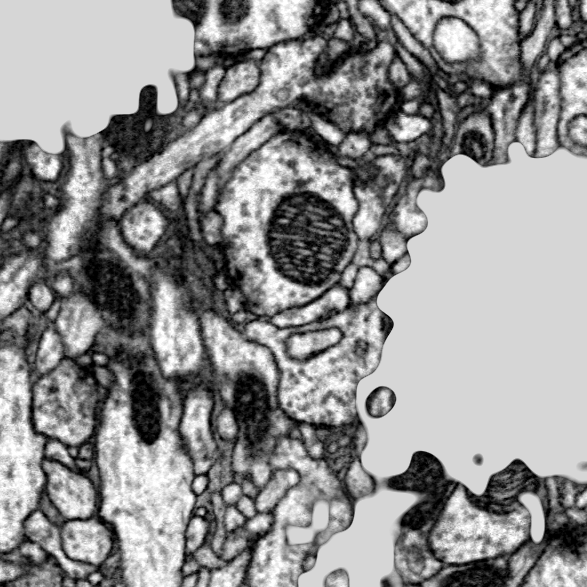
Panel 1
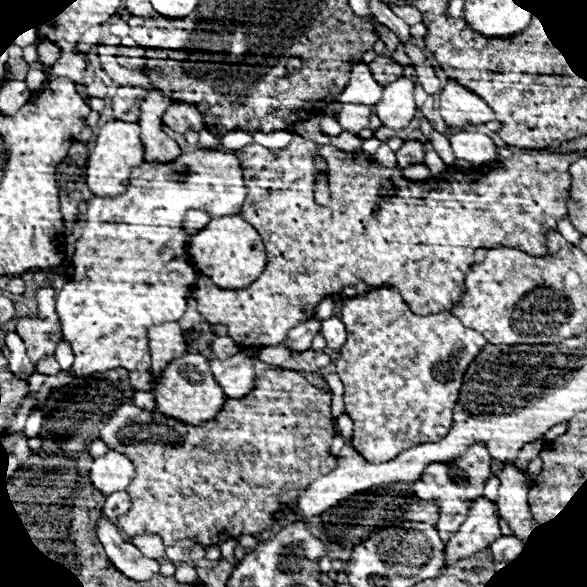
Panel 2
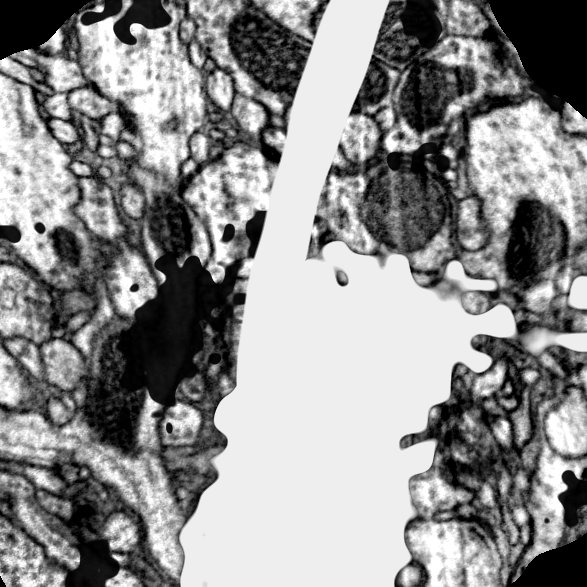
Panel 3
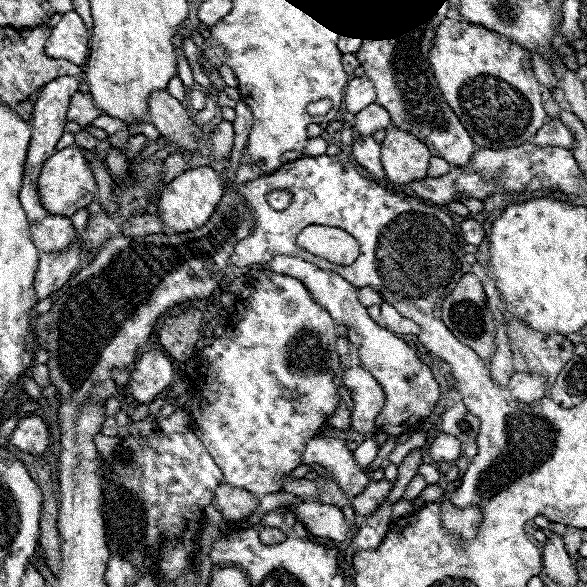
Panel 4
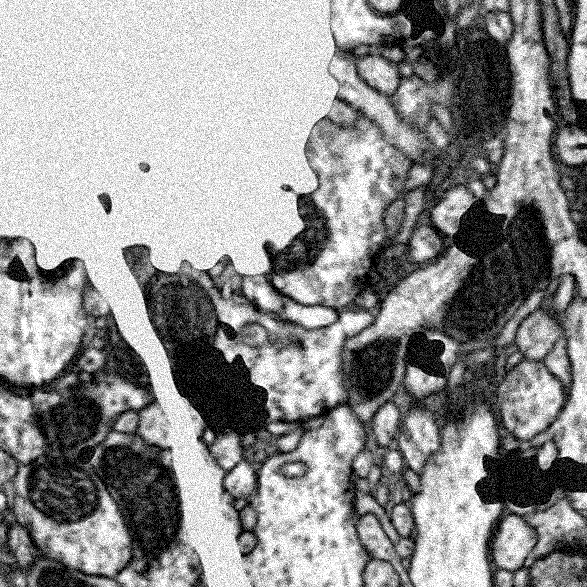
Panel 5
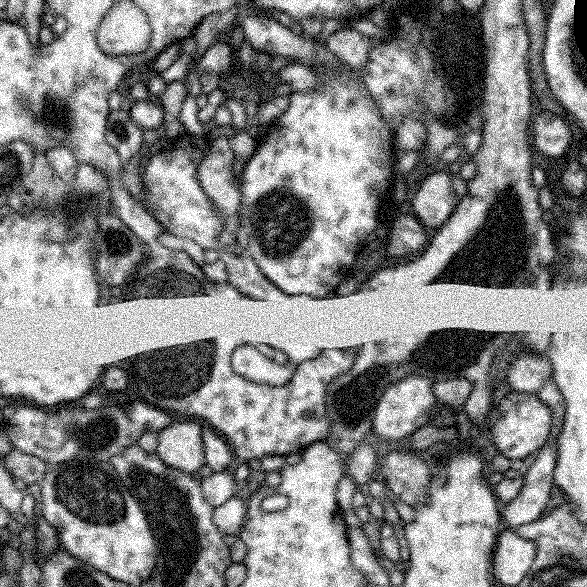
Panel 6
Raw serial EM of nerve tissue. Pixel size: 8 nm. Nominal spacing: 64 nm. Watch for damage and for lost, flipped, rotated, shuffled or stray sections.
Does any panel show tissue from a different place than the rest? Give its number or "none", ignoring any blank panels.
2

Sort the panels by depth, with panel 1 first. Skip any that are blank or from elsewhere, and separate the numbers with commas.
1, 3, 5, 6, 4

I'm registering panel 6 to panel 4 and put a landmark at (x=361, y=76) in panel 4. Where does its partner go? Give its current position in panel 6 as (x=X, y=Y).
(x=226, y=537)

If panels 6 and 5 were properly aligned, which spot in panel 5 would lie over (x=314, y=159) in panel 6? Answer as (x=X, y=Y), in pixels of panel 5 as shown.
(x=328, y=174)

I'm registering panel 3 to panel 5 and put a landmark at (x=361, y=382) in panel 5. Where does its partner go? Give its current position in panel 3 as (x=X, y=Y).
(x=174, y=218)

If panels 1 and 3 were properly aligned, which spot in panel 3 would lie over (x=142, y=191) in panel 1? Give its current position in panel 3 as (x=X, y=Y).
(x=192, y=453)

